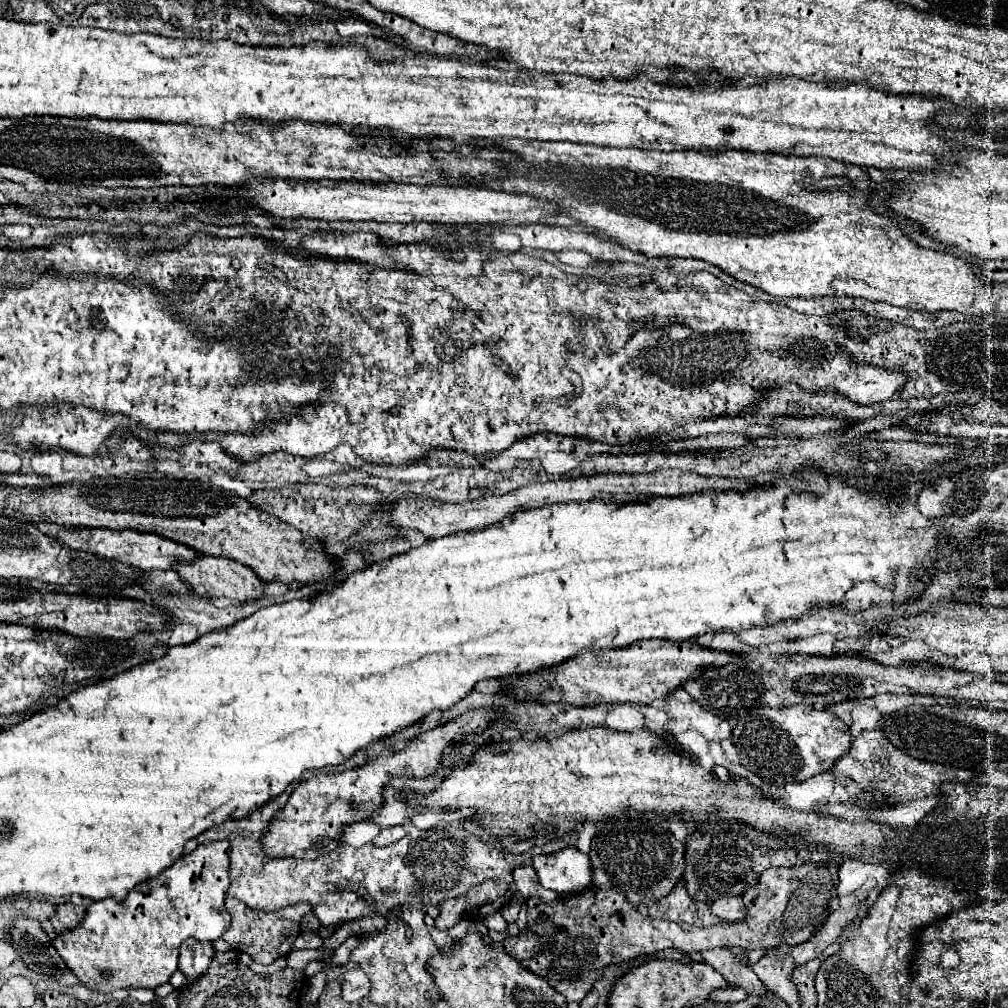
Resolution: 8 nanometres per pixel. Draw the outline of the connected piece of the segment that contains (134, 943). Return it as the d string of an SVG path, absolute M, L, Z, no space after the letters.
M229 840L199 844L193 852L183 854L177 864L161 872L157 878L137 884L123 904L113 898L91 902L83 922L73 930L63 930L55 936L53 946L59 950L67 968L85 984L89 990L109 994L117 988L157 988L169 982L171 974L177 970L179 946L187 938L197 938L199 942L215 942L229 928L231 916L227 914L223 902L229 890Z

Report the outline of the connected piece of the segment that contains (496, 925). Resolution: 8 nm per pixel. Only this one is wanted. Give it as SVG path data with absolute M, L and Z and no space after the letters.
M497 912L497 914L491 914L491 916L485 916L483 918L483 924L487 926L487 930L499 930L499 932L505 932L507 930L507 922L503 920L503 916Z

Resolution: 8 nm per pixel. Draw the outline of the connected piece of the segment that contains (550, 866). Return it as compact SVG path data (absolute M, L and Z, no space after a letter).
M563 848L553 854L535 854L533 868L539 882L557 894L581 892L591 884L589 856L577 848Z

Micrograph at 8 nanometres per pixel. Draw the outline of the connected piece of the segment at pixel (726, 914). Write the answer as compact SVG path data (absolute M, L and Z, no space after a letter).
M729 896L729 898L715 900L711 906L711 912L725 922L741 922L747 916L747 908L741 896Z

